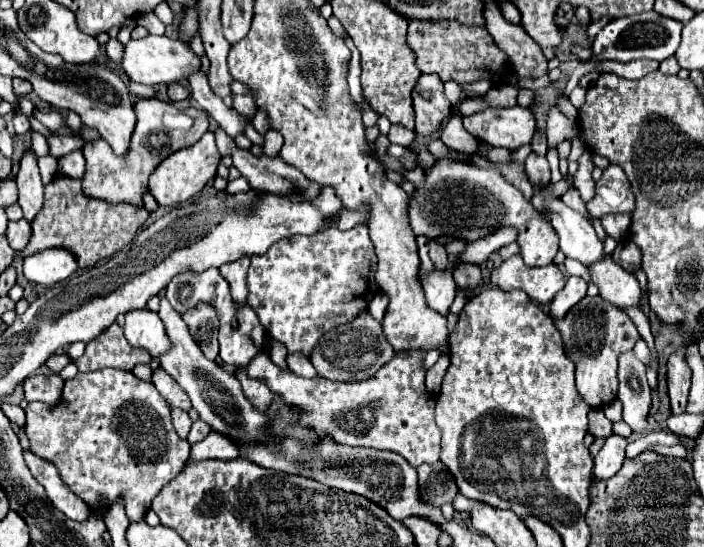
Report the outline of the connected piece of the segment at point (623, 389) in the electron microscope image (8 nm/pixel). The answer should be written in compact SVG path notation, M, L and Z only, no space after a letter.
M634 351L618 357L618 381L618 399L624 403L624 421L640 435L646 429L652 397L646 383L646 365L634 355Z

